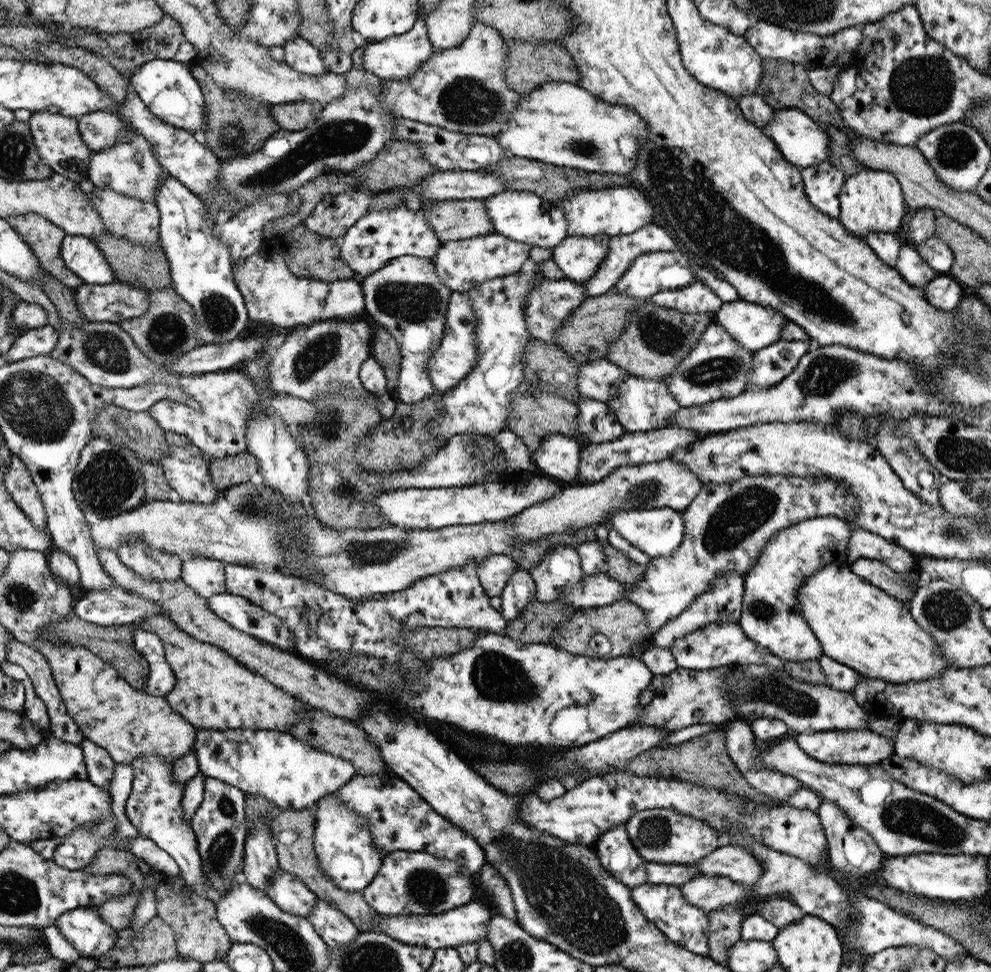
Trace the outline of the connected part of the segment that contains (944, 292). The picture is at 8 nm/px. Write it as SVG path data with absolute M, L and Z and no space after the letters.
M948 274L937 276L923 288L923 295L932 307L952 311L970 290Z

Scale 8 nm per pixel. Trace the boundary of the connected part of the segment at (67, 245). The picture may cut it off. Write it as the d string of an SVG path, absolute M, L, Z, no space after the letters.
M67 235L63 238L62 257L85 283L107 285L117 281L106 256L92 239Z

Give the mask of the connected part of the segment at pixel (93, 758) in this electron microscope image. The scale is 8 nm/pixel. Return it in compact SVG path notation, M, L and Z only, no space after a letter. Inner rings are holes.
M84 739L80 747L86 759L88 780L100 787L102 791L109 792L110 780L113 777L115 762L107 750L100 748L97 744Z

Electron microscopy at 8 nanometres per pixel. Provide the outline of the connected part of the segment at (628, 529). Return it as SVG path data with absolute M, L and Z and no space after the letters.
M670 508L655 510L614 511L608 515L606 525L616 530L632 547L648 554L651 559L674 554L680 547L685 534L685 522L680 511Z

